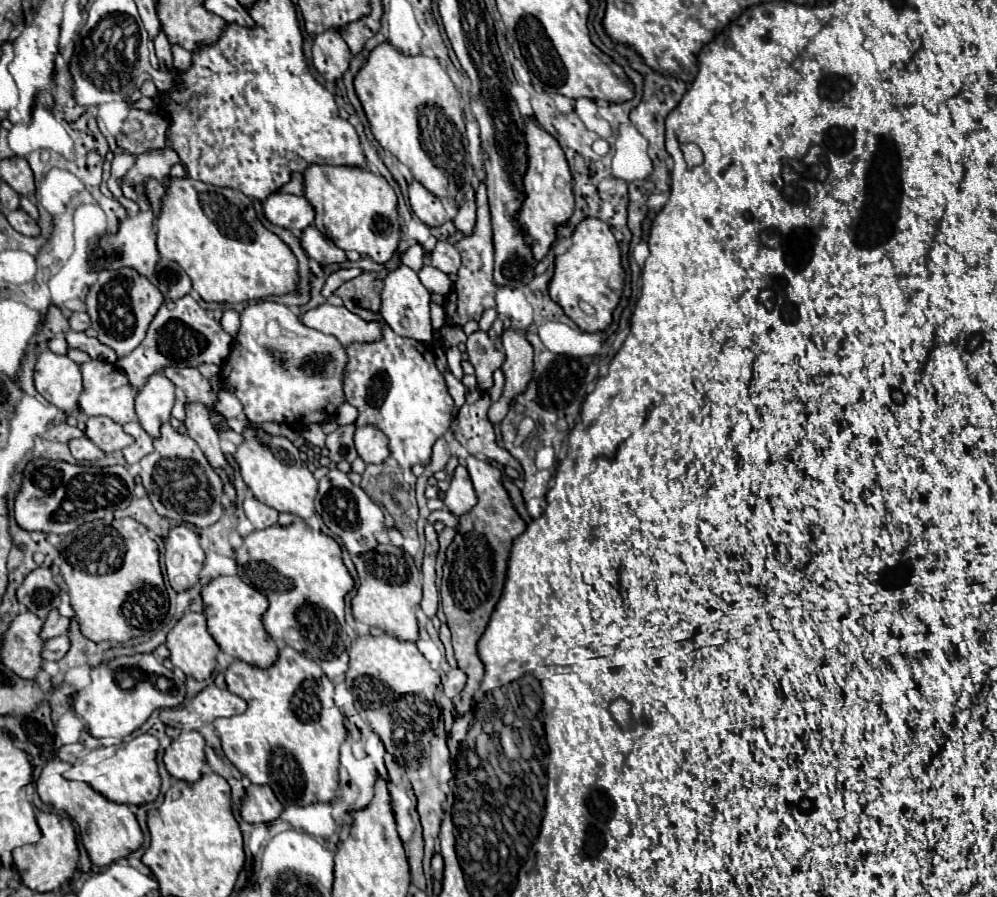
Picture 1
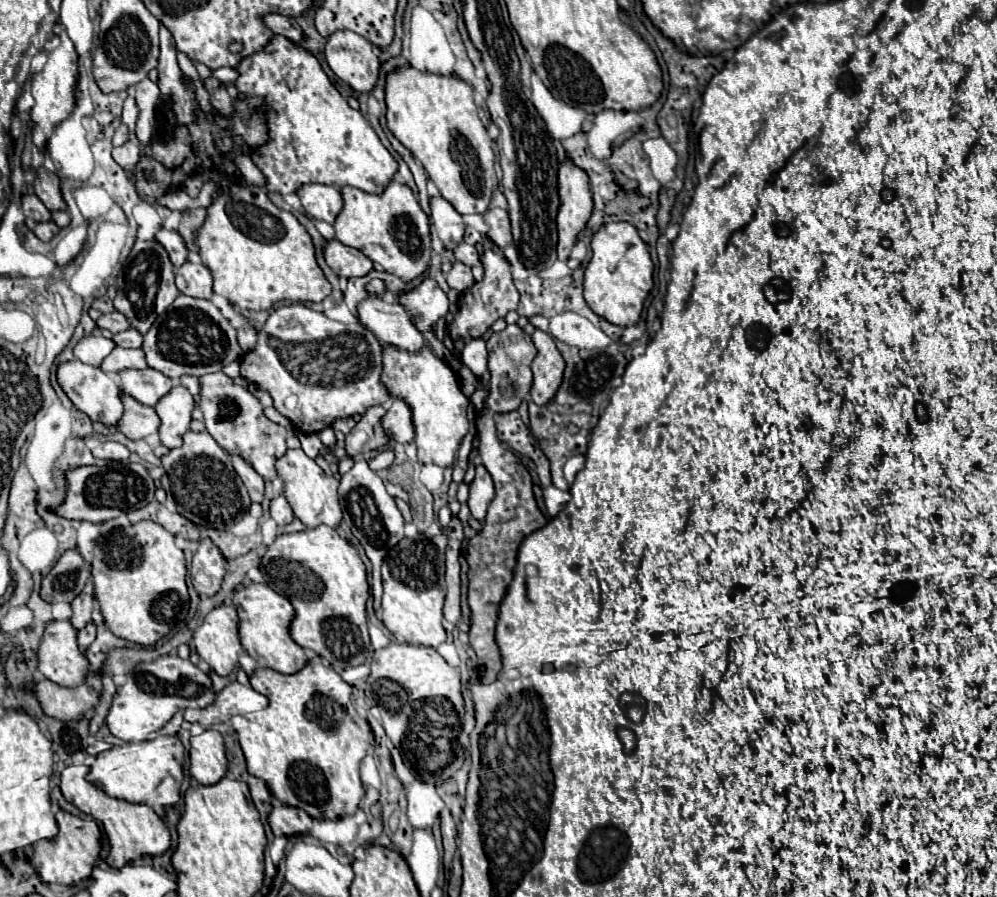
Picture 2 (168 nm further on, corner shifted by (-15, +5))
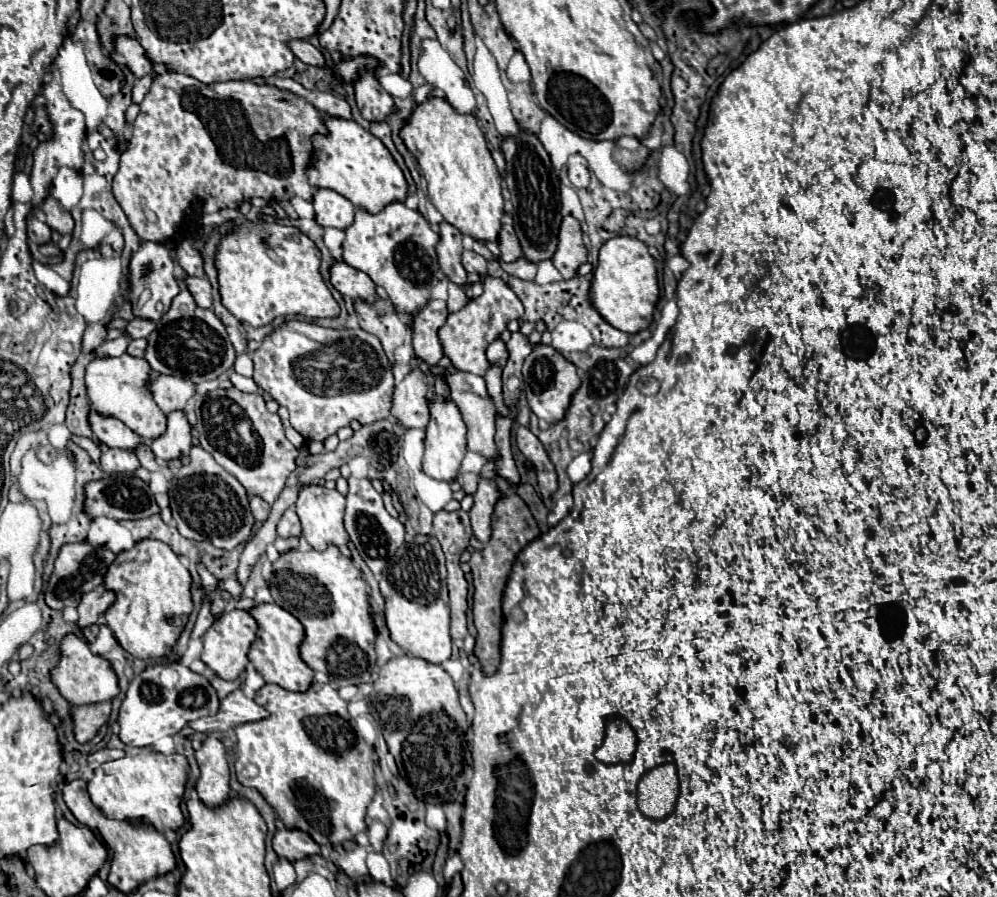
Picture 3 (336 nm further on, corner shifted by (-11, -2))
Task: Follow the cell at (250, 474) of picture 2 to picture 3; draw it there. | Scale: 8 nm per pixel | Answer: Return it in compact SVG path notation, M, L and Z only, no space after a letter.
M251 496L251 512L253 512L255 520L265 522L269 516L269 510L271 510L271 506L267 502L263 502L259 496Z

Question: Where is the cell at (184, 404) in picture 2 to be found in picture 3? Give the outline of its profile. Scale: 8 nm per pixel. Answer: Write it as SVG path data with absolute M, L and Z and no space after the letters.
M175 412L167 416L167 432L151 442L151 450L157 460L169 462L187 458L191 448L191 428L183 412Z

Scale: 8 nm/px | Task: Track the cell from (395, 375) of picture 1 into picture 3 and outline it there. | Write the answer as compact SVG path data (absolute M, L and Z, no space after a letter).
M431 398L431 420L427 424L427 436L425 436L423 472L435 480L453 482L459 476L459 468L465 452L467 452L467 428L455 402Z

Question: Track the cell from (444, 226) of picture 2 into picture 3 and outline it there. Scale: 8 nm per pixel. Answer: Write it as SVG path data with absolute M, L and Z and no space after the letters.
M441 222L439 234L441 234L441 240L437 244L437 256L439 256L439 266L443 274L447 276L449 282L457 286L467 286L467 272L461 264L461 254L463 254L461 232L455 226Z

